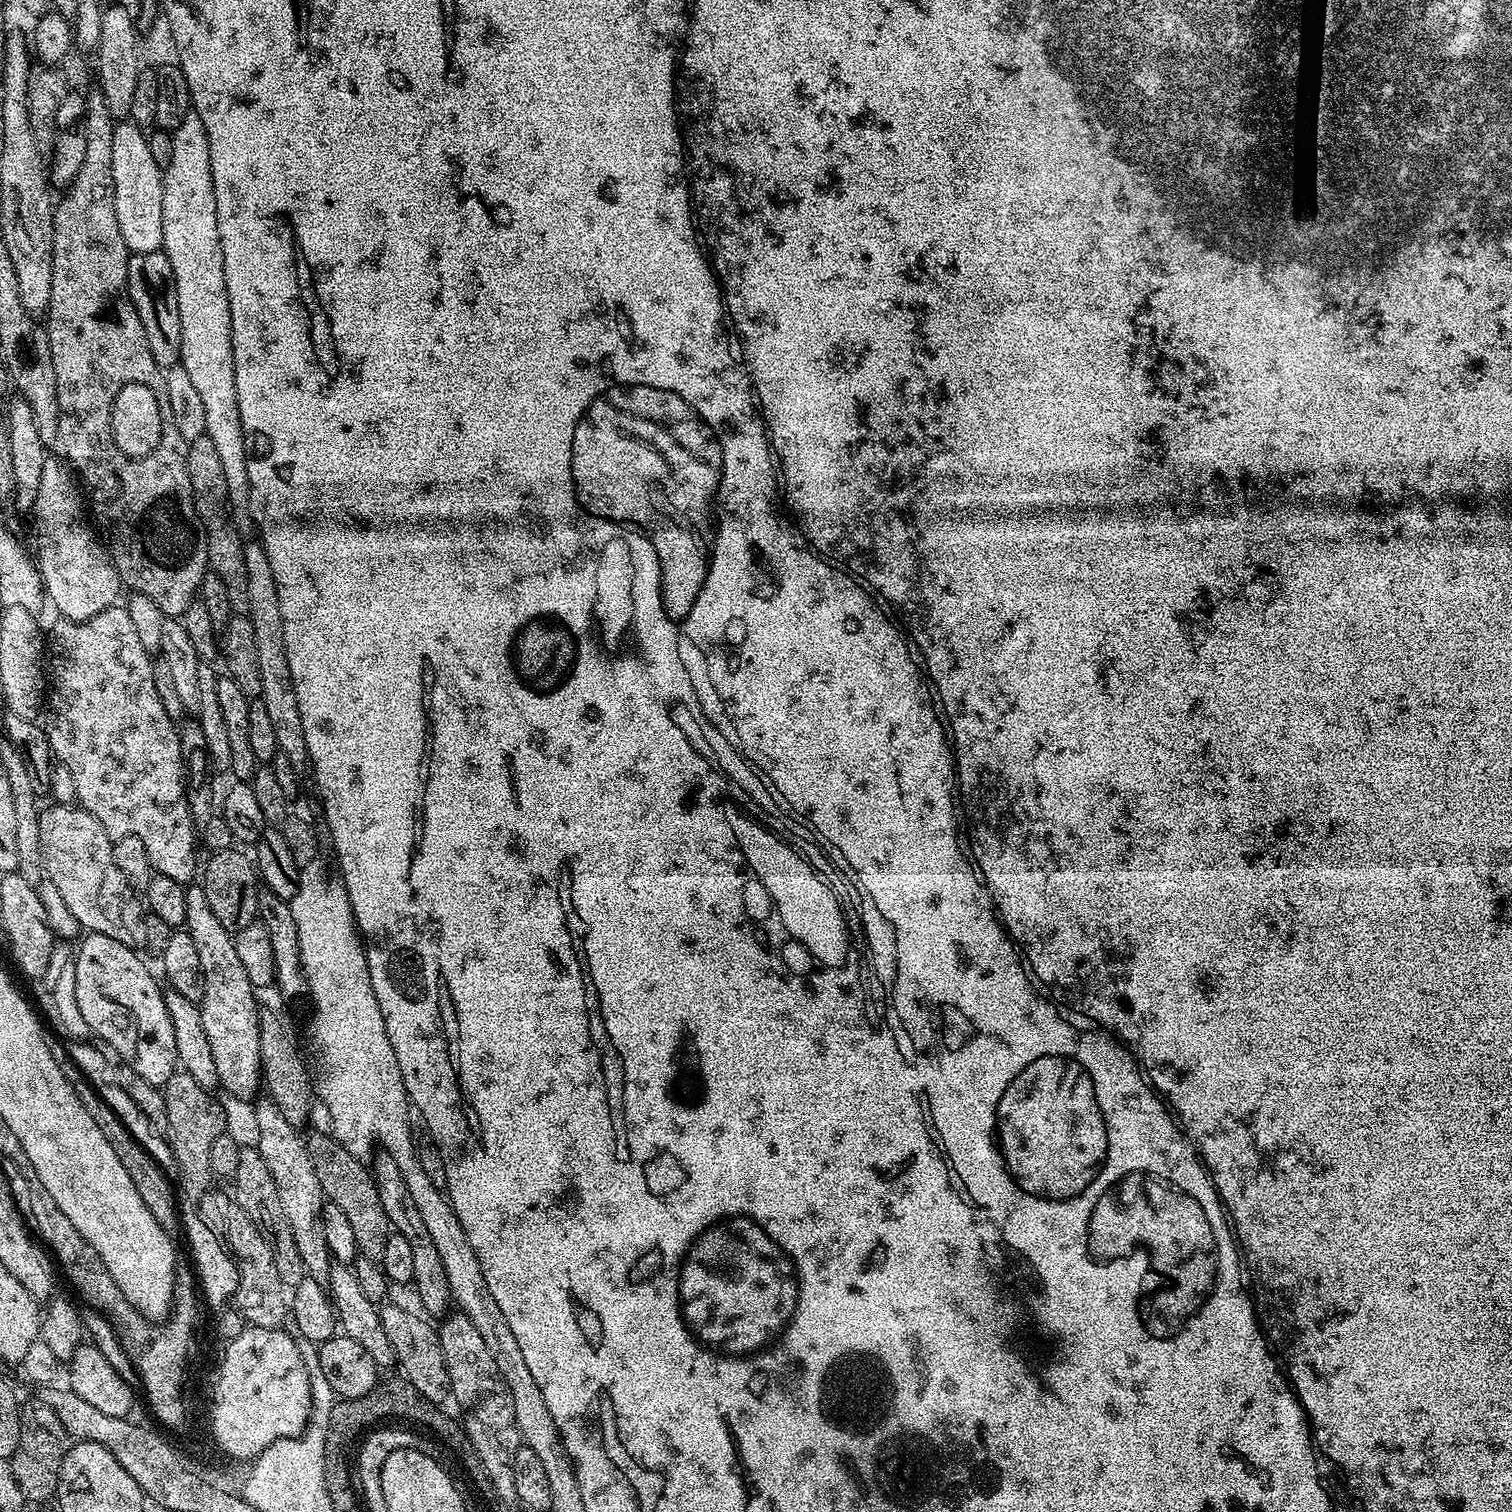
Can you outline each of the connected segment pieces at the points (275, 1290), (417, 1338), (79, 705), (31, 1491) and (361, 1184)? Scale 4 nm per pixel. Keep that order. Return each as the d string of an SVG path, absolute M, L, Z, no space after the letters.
M209 1190L201 1198L198 1211L207 1227L216 1232L217 1238L224 1245L227 1253L240 1273L239 1291L234 1297L234 1304L240 1307L239 1315L253 1328L279 1328L289 1315L286 1303L286 1289L278 1278L274 1266L274 1254L265 1242L264 1235L257 1230L254 1222L238 1206L227 1191Z
M381 1303L379 1309L382 1327L386 1329L386 1338L390 1338L390 1346L394 1346L399 1375L408 1380L410 1386L414 1386L414 1390L418 1390L418 1394L422 1394L427 1400L443 1401L443 1396L446 1396L450 1389L450 1378L444 1369L446 1358L442 1358L439 1331L433 1325L431 1328L427 1324L429 1321L419 1311L411 1312L400 1304L392 1303Z
M113 606L102 610L102 614L94 614L94 618L89 620L65 620L63 618L57 619L57 624L53 626L52 629L47 629L46 632L46 680L50 687L46 692L46 711L42 716L42 727L48 736L48 745L52 747L53 757L59 763L66 766L66 770L70 770L70 774L74 778L74 790L76 791L76 799L78 801L79 807L84 808L90 814L94 814L94 818L98 818L98 822L102 822L102 826L106 830L106 834L111 836L113 841L121 840L124 836L133 836L142 841L142 846L146 846L146 854L150 858L152 863L152 871L155 875L165 876L166 878L174 878L174 882L178 882L182 885L187 885L189 883L188 879L192 875L197 875L198 864L196 868L196 844L198 848L198 833L196 828L192 824L190 810L187 808L187 798L185 796L185 776L183 768L182 754L179 748L179 736L177 721L170 718L170 714L166 714L166 710L162 707L162 698L158 698L158 690L154 686L154 670L152 669L154 660L153 657L146 650L146 646L142 646L141 640L138 638L138 634L134 634L134 622L130 622L130 614L128 613L127 607L124 606Z
M39 1398L25 1403L20 1410L22 1434L18 1438L18 1450L14 1450L12 1459L12 1476L21 1487L25 1501L40 1504L43 1500L51 1501L56 1495L62 1458L68 1453L70 1437L66 1426L62 1426L58 1414L50 1410Z
M327 1131L316 1132L312 1137L309 1135L306 1143L310 1162L314 1162L314 1174L318 1174L318 1182L327 1203L338 1206L338 1210L342 1210L350 1222L357 1253L379 1261L380 1255L386 1250L390 1225L386 1210L382 1210L382 1202L378 1199L378 1190L369 1165L361 1157L350 1154L350 1150L342 1147Z

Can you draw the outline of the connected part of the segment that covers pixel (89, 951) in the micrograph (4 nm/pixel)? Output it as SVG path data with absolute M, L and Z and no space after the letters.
M88 932L79 944L74 957L74 994L78 994L82 1018L86 1018L93 1034L100 1035L132 1067L131 1075L163 1086L178 1071L178 1061L174 1026L170 1026L170 1014L166 1014L162 988L156 985L151 970L136 957L137 953L122 942L106 938L106 934Z

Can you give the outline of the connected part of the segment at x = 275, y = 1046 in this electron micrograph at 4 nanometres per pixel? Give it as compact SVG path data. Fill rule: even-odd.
M261 1011L258 1026L260 1039L260 1074L263 1091L272 1099L274 1106L282 1110L286 1122L303 1126L308 1120L308 1111L314 1104L314 1076L308 1073L308 1064L300 1057L300 1048L288 1029L288 1024L276 1012Z

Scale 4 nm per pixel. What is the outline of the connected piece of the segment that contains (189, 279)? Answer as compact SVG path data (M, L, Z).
M189 110L186 118L171 129L172 149L168 152L168 164L163 169L162 190L162 251L170 258L170 270L174 270L174 286L178 298L178 318L182 322L182 350L179 364L190 374L190 379L202 397L206 414L206 435L214 442L220 455L222 470L226 473L230 516L237 525L248 524L248 495L250 478L246 474L246 442L242 430L242 414L238 414L238 390L234 386L234 354L232 353L232 327L230 326L230 298L226 294L226 274L222 262L222 242L218 234L218 210L214 198L214 174L210 170L210 142L202 118Z

